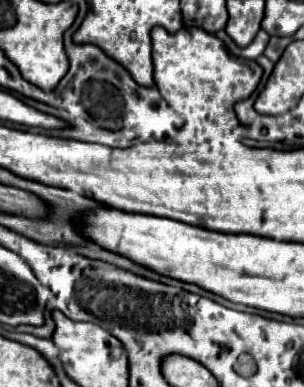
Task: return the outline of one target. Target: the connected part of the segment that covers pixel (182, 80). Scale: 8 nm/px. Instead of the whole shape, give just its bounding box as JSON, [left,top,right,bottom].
[152,27,262,131]

